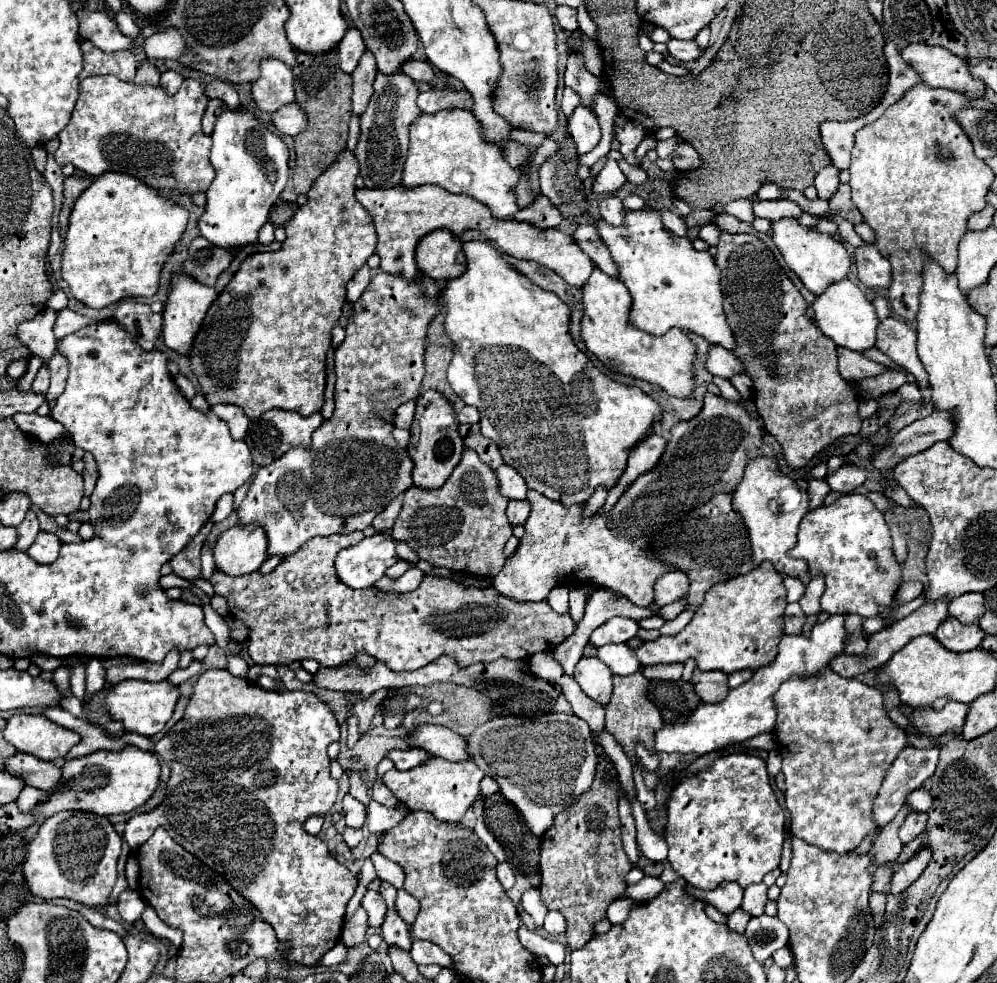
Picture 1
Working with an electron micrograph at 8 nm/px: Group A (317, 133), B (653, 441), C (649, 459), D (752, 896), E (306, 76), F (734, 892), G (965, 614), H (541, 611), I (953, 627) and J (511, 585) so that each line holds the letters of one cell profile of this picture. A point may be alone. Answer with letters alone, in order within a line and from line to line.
A E
B C
D
F
G
H
I
J

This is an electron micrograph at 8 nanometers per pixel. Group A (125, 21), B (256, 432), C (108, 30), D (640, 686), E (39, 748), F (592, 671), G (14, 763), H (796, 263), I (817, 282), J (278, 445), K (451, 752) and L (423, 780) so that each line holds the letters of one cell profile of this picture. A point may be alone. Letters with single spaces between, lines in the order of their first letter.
A
B J
C
D
E
F
G
H I
K
L

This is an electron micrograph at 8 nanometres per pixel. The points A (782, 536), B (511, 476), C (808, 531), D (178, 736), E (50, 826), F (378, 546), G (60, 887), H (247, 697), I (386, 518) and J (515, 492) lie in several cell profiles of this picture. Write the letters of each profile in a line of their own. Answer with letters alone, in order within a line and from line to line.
A
B J
C
D H
E G
F
I

